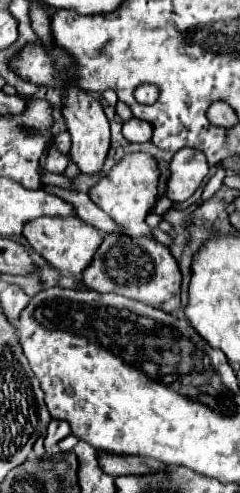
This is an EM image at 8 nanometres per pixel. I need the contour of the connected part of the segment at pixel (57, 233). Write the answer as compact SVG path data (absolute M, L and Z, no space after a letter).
M71 216L71 218L35 218L25 224L23 238L53 268L61 270L63 274L79 276L85 270L85 266L89 266L89 262L93 260L93 254L97 252L97 246L101 244L103 236L95 226L83 222L79 216Z

